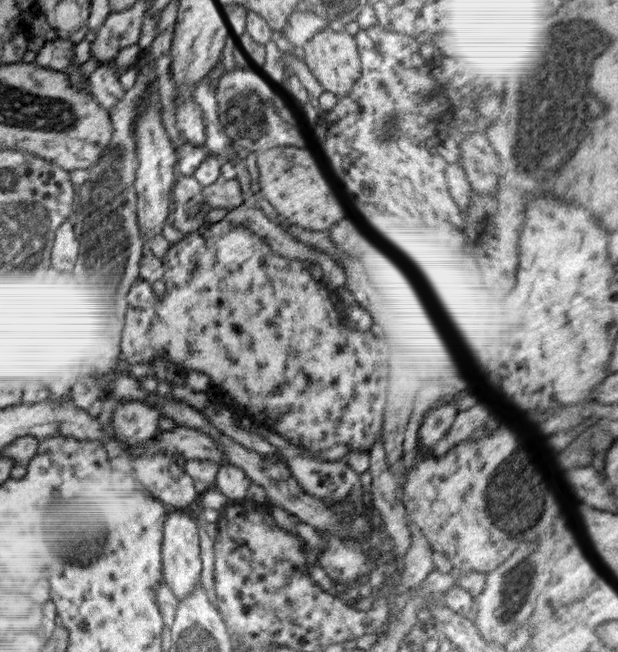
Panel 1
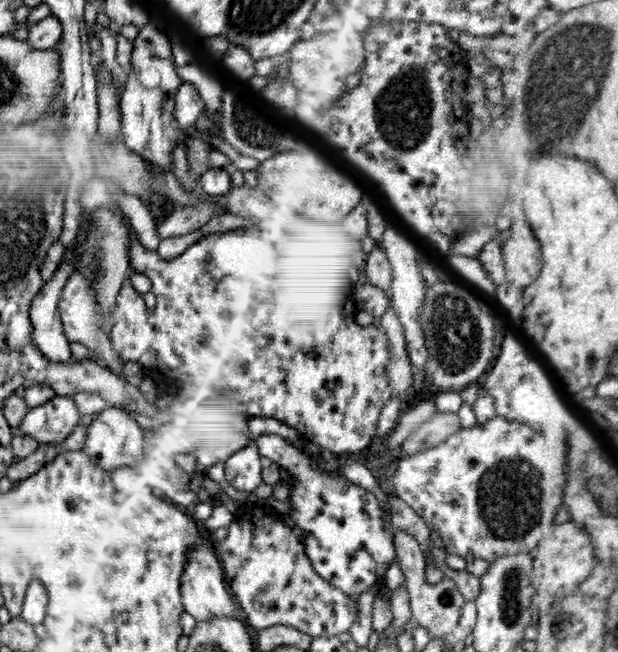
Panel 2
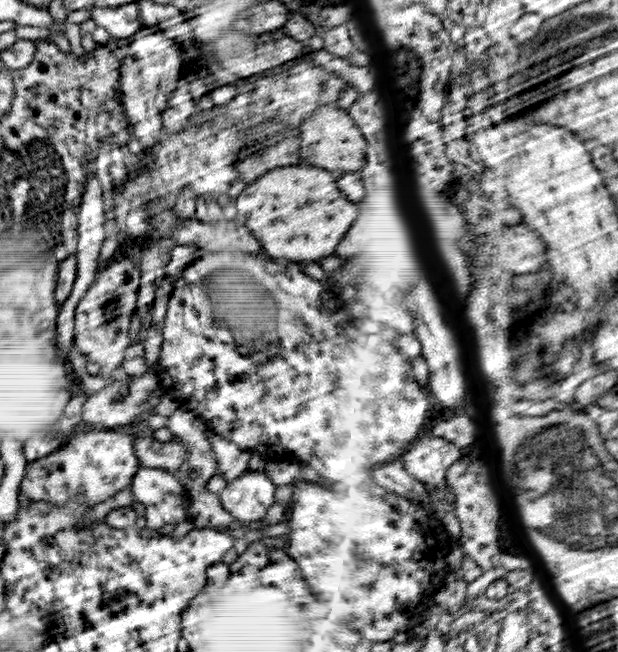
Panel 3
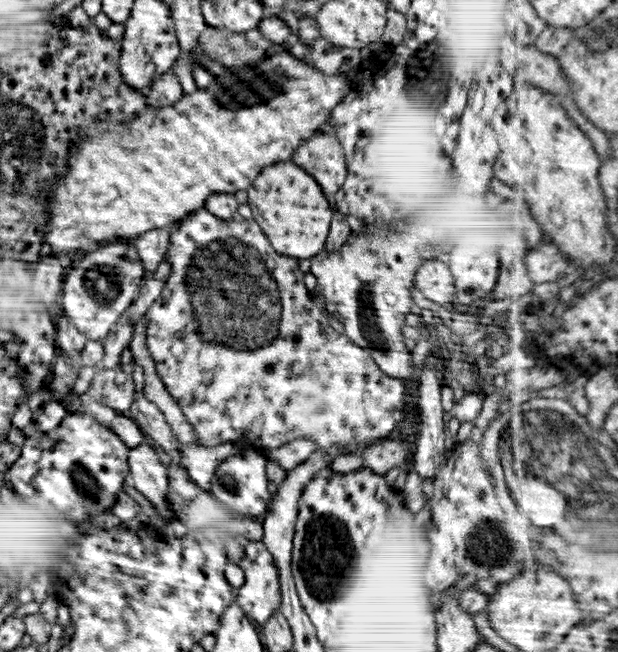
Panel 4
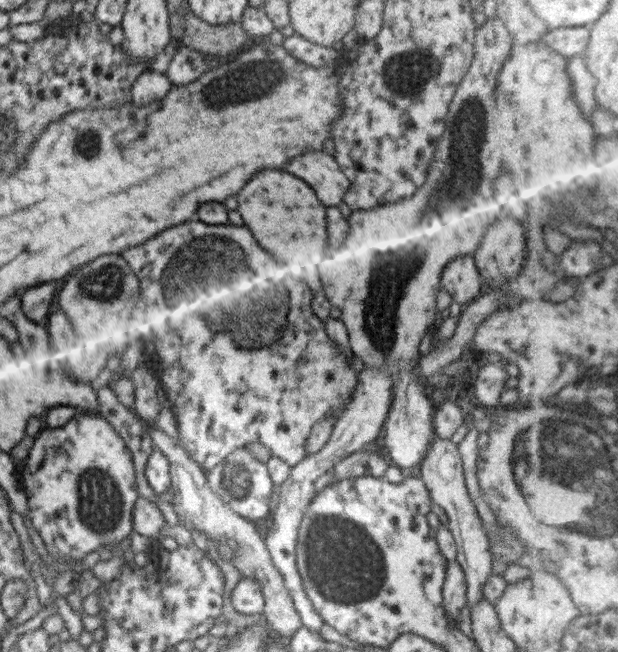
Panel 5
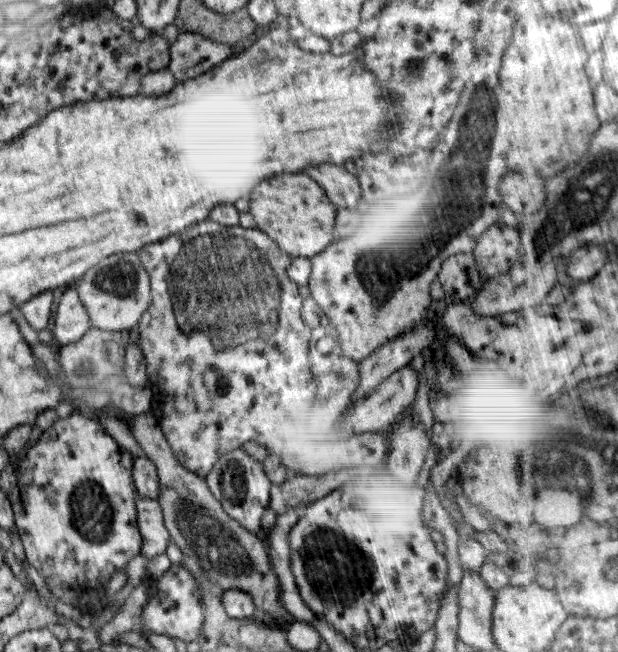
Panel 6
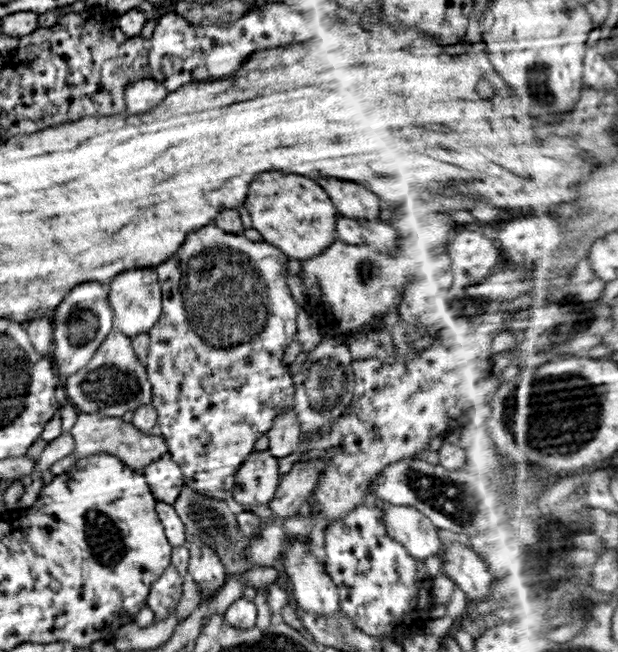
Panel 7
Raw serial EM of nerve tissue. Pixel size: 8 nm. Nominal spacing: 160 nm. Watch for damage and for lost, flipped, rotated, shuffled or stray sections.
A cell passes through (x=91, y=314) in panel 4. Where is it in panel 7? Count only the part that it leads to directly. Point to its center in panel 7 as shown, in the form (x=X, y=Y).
(x=135, y=299)

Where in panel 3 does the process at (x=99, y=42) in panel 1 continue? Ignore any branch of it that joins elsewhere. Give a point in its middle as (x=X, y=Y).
(x=121, y=22)

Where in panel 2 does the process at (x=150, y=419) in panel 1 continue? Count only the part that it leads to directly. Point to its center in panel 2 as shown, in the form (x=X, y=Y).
(x=113, y=439)

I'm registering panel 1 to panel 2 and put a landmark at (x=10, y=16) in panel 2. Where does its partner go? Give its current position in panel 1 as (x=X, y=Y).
(x=9, y=40)

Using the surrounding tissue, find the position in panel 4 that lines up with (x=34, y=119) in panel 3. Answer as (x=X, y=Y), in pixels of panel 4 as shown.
(x=25, y=106)

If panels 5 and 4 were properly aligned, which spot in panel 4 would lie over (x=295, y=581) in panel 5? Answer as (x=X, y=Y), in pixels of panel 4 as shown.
(x=290, y=588)

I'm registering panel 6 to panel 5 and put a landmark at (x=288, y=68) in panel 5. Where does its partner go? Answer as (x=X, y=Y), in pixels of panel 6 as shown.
(x=296, y=65)

